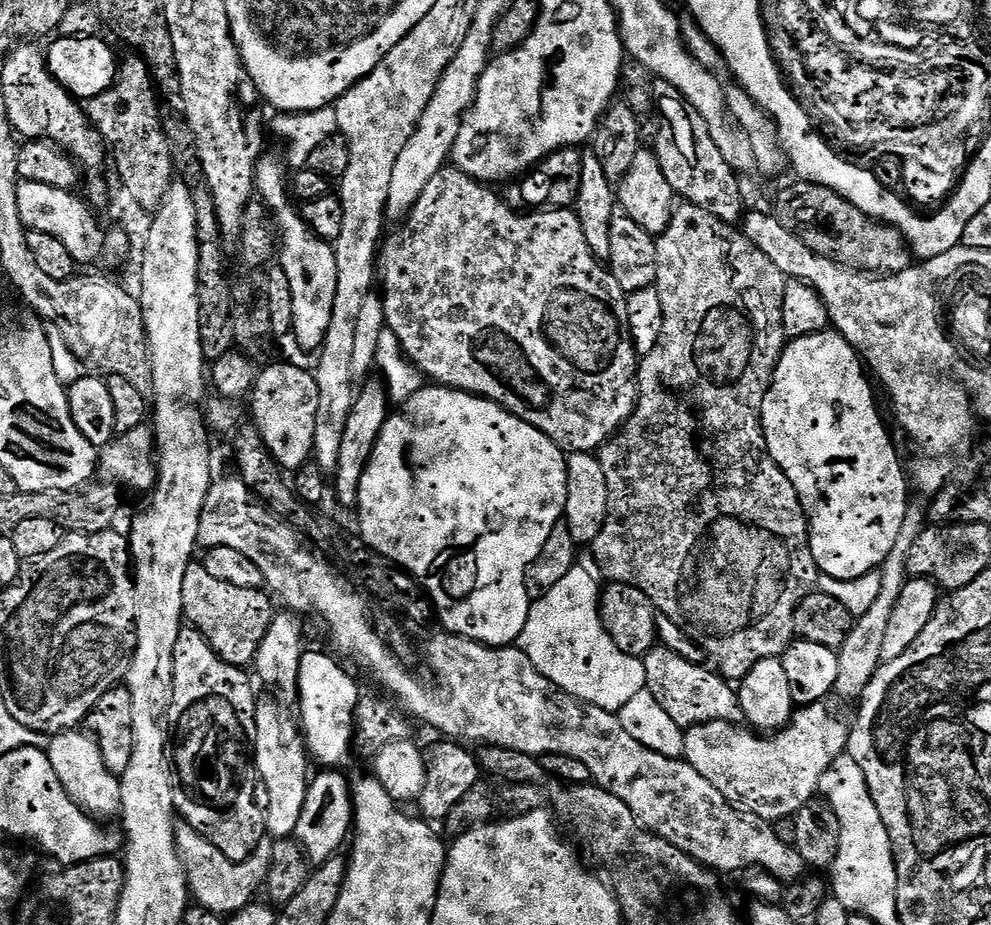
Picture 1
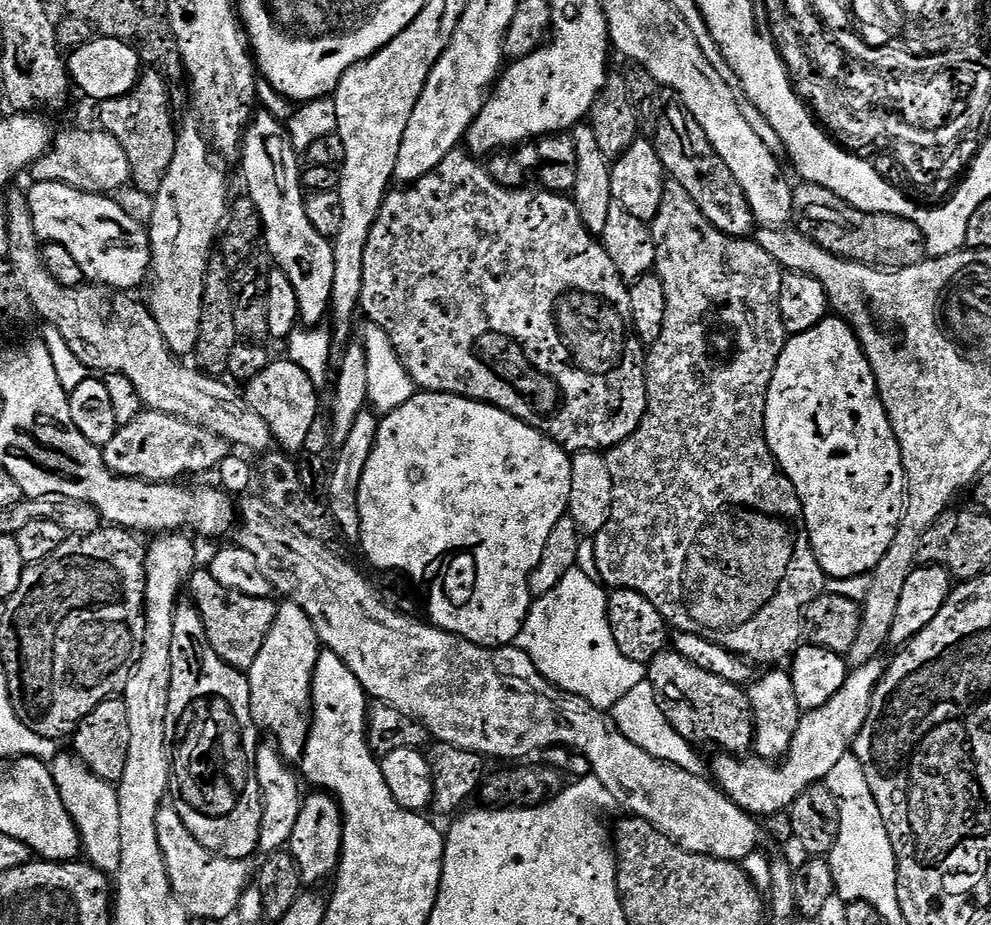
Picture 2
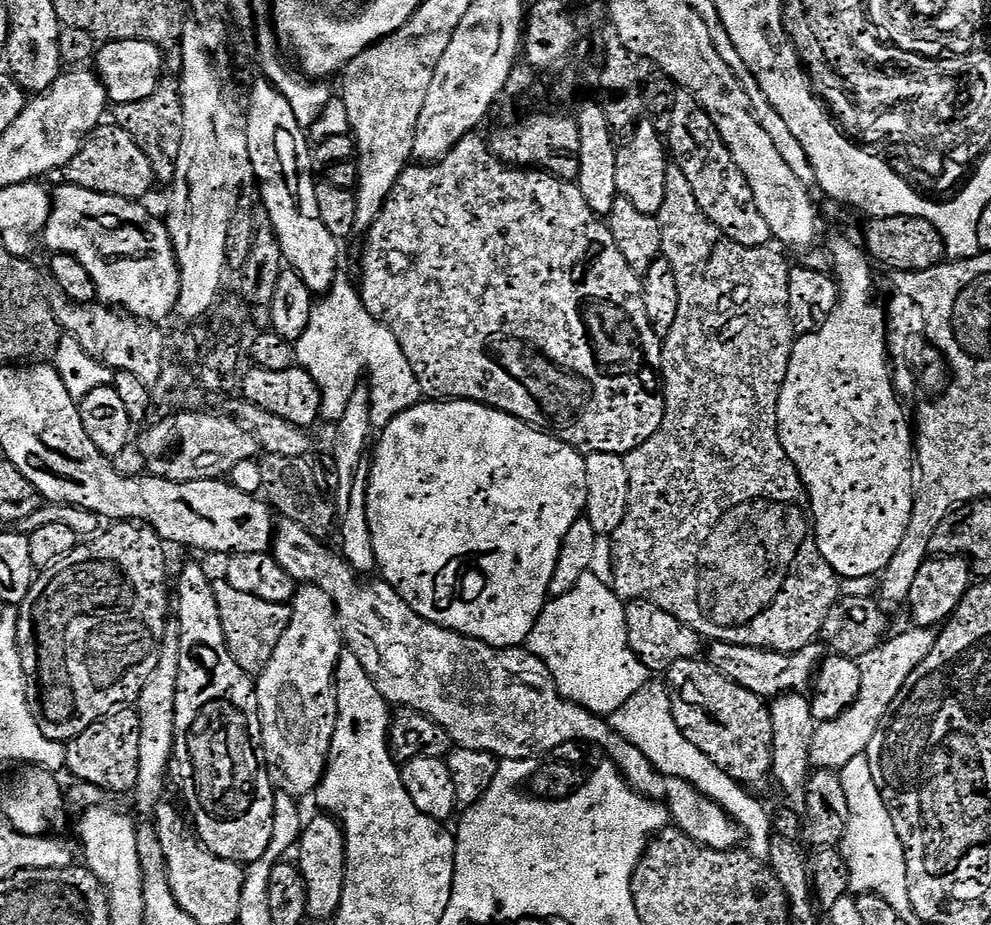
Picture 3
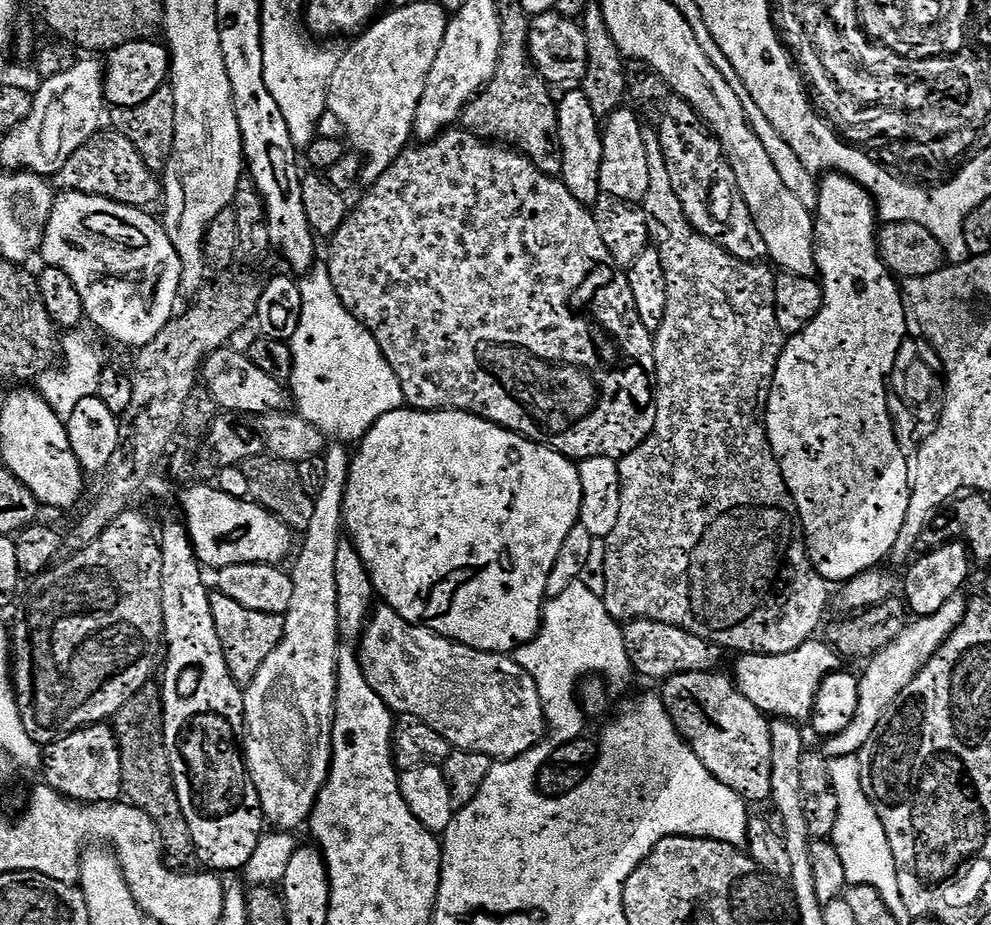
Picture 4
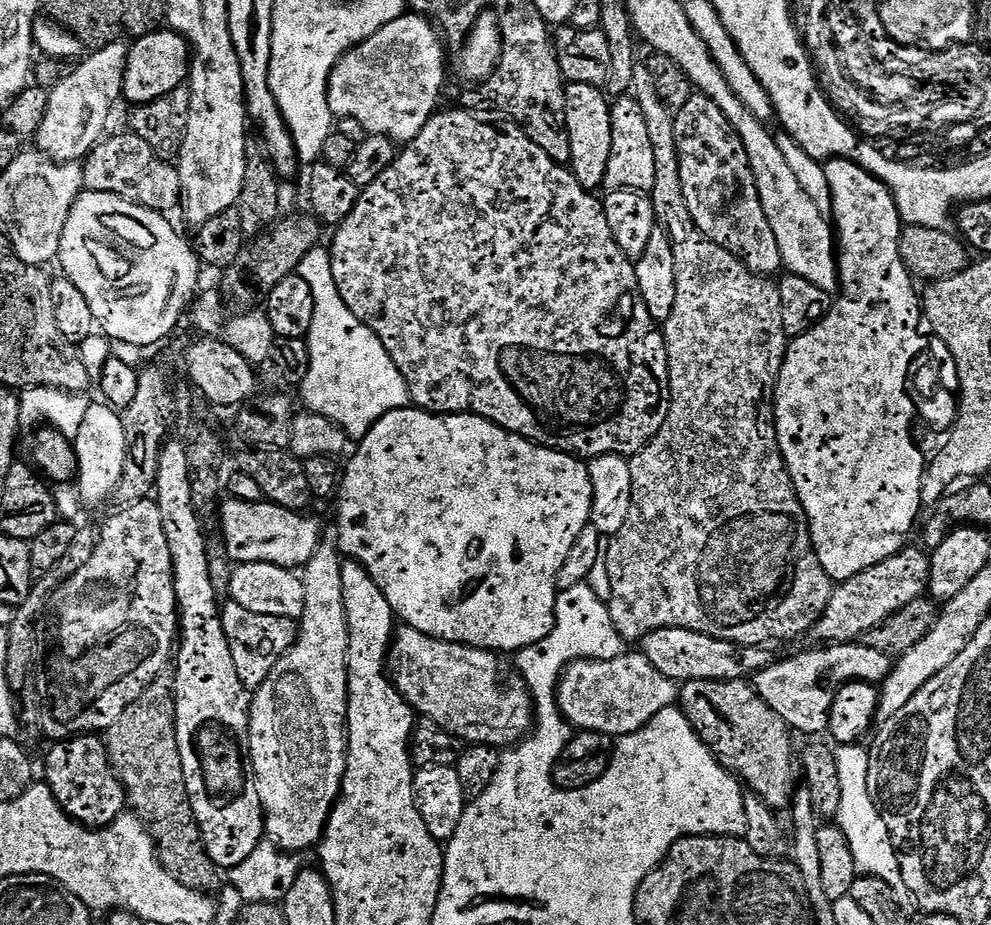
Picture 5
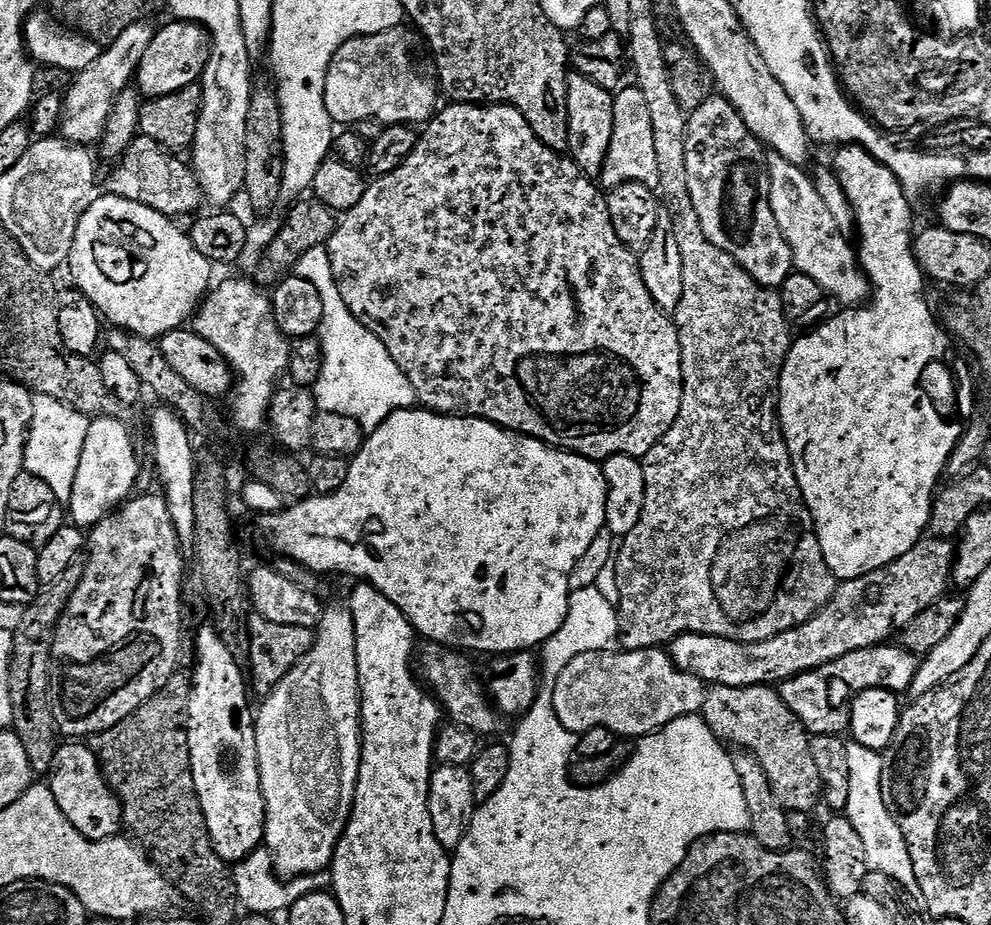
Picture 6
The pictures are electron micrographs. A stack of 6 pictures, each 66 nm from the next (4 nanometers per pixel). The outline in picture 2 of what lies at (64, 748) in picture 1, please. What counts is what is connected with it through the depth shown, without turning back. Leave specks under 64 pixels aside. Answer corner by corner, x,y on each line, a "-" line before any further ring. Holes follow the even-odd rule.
75,754
57,755
51,761
52,777
58,794
76,823
80,832
82,850
89,863
101,872
116,874
121,866
121,832
120,815
118,814
118,791
109,781
95,776

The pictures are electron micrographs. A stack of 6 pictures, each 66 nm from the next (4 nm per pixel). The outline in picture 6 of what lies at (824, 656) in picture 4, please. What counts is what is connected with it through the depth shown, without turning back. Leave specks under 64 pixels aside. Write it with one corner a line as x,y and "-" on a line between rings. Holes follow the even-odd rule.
892,646
854,650
829,664
798,674
779,685
778,695
805,732
816,738
832,738
835,732
844,732
849,727
849,708
853,697
860,692
884,688
900,694
909,689
916,674
917,657
899,646
888,647

